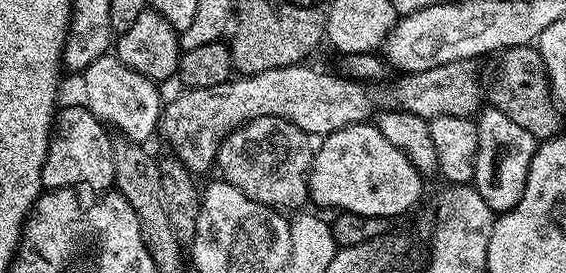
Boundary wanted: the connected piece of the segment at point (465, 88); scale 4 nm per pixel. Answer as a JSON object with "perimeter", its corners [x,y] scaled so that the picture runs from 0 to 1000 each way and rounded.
{"perimeter":[[[836,223],[800,227],[799,234],[777,234],[777,249],[756,249],[756,264],[710,271],[703,278],[703,289],[698,282],[687,308],[677,311],[673,319],[677,322],[675,333],[655,326],[652,311],[611,278],[595,286],[590,271],[567,271],[565,260],[553,256],[548,234],[461,256],[458,271],[420,278],[405,300],[375,322],[323,326],[320,333],[323,344],[311,348],[302,374],[299,363],[288,385],[286,432],[279,443],[279,476],[283,480],[283,505],[286,491],[288,513],[307,546],[302,549],[306,575],[316,579],[346,645],[357,645],[357,634],[369,608],[376,612],[380,604],[387,520],[401,505],[412,476],[431,458],[433,447],[442,447],[459,425],[500,432],[516,454],[523,454],[523,469],[530,469],[539,491],[549,498],[574,498],[595,476],[606,476],[606,469],[627,447],[652,451],[663,429],[664,399],[661,403],[661,385],[668,370],[682,374],[675,381],[684,392],[719,403],[754,440],[777,425],[837,432],[855,374],[855,344],[848,315],[845,330],[845,256],[837,242],[843,238]]]}

